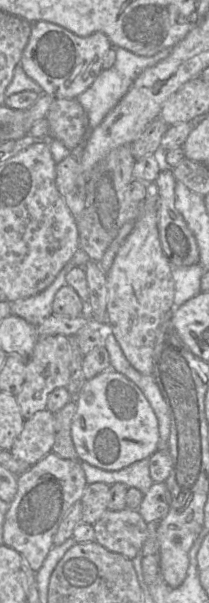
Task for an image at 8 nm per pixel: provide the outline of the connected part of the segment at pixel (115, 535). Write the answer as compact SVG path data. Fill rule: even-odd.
M106 510L93 524L95 539L107 550L132 560L137 557L147 539L149 524L138 510Z

